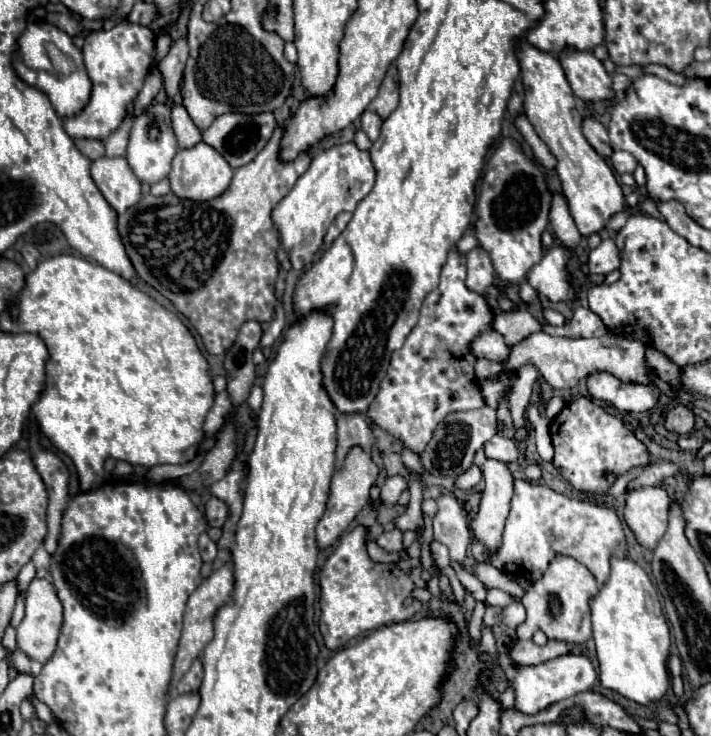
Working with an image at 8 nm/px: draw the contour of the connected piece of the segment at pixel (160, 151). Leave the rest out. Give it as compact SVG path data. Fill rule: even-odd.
M152 104L152 106L148 106L148 110L144 110L140 116L134 118L134 124L130 130L130 140L128 140L126 160L140 182L156 184L156 182L164 180L170 172L170 162L172 162L176 150L178 150L178 144L176 144L172 126L170 126L170 108L168 106Z

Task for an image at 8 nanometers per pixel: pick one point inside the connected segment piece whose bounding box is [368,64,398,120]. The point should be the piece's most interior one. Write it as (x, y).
(387, 100)

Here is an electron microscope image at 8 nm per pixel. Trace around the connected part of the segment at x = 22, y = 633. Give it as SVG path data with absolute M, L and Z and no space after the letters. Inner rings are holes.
M34 578L26 592L26 616L18 626L18 648L30 656L30 660L46 664L50 656L54 654L54 648L58 644L58 636L62 630L62 602L56 596L54 586L42 578Z

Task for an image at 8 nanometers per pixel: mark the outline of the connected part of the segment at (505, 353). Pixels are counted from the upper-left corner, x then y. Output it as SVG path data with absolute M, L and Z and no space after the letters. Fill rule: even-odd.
M496 330L482 332L474 342L472 342L472 352L476 356L484 356L488 360L494 360L498 364L506 364L510 356L510 346L504 342L504 336L498 334Z

